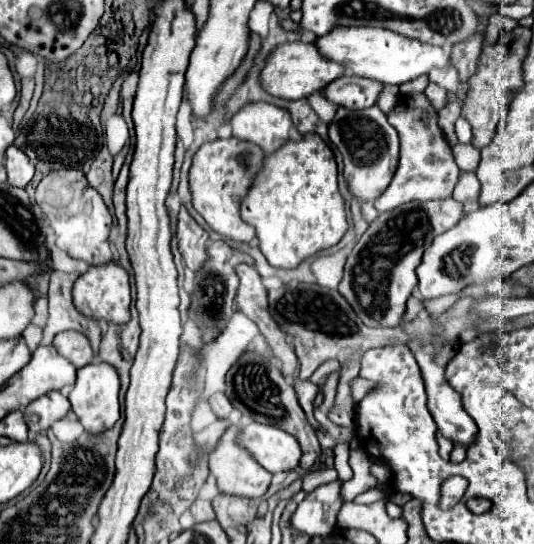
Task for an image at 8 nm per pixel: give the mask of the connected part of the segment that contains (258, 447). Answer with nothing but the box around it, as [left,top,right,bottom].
[239,423,299,473]

